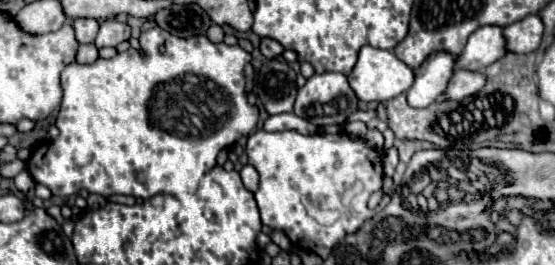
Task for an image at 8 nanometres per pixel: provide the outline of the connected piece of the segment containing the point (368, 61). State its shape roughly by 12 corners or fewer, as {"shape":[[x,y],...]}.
{"shape":[[364,46],[348,82],[362,102],[410,90],[394,52]]}

